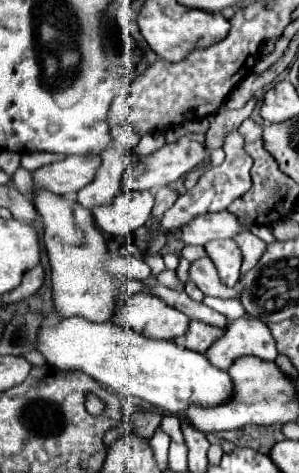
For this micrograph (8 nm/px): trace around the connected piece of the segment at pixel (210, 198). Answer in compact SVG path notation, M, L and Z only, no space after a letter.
M234 131L226 137L226 143L224 143L224 151L226 151L226 159L222 165L218 167L212 167L208 169L200 179L198 183L186 191L184 195L178 197L178 201L164 213L162 217L162 227L164 229L182 229L186 227L194 217L202 215L202 213L216 213L216 211L224 211L228 209L228 205L238 199L242 193L246 193L250 187L252 187L252 181L250 181L250 167L252 167L252 161L250 157L244 153L242 149L242 137Z

